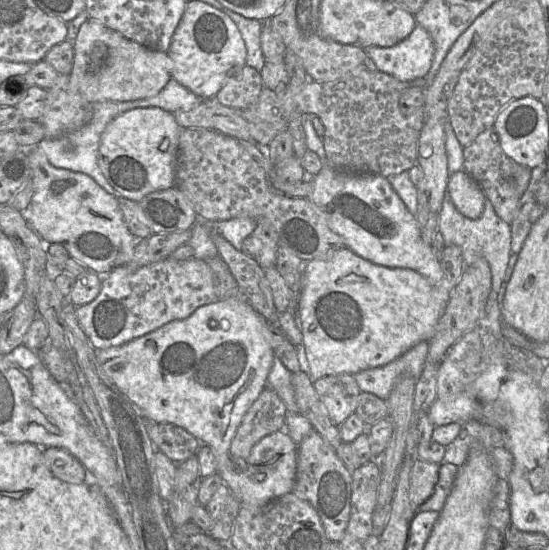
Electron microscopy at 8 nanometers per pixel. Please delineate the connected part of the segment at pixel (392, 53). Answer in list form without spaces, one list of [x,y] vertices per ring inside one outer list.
[[[417,24],[408,37],[391,47],[371,46],[367,55],[373,59],[377,69],[404,82],[414,82],[427,76],[434,56],[434,43],[428,31]]]

